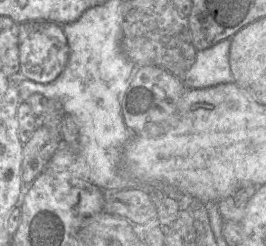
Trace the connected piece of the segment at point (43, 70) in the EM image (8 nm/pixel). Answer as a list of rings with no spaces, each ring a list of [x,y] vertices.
[[[31,21],[19,24],[20,77],[41,84],[56,80],[69,59],[69,46],[63,27],[52,21]]]

